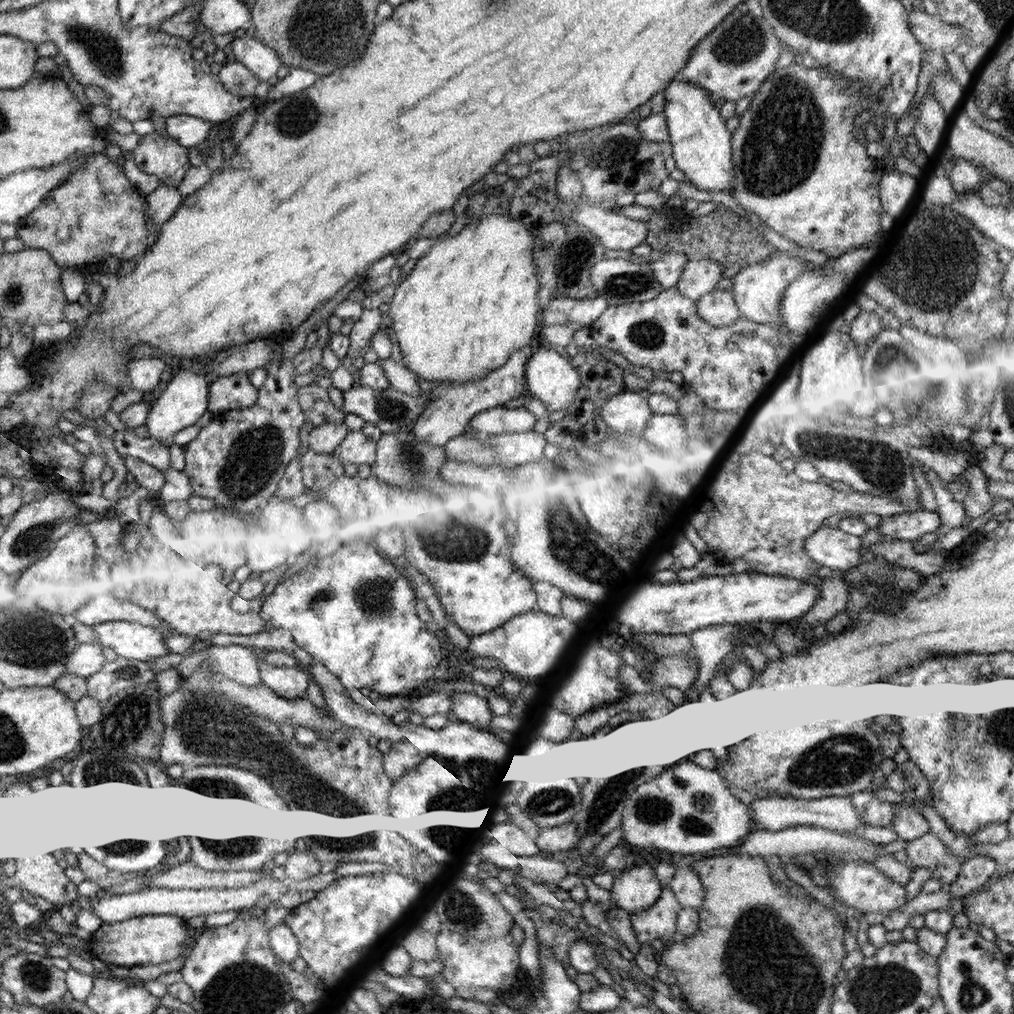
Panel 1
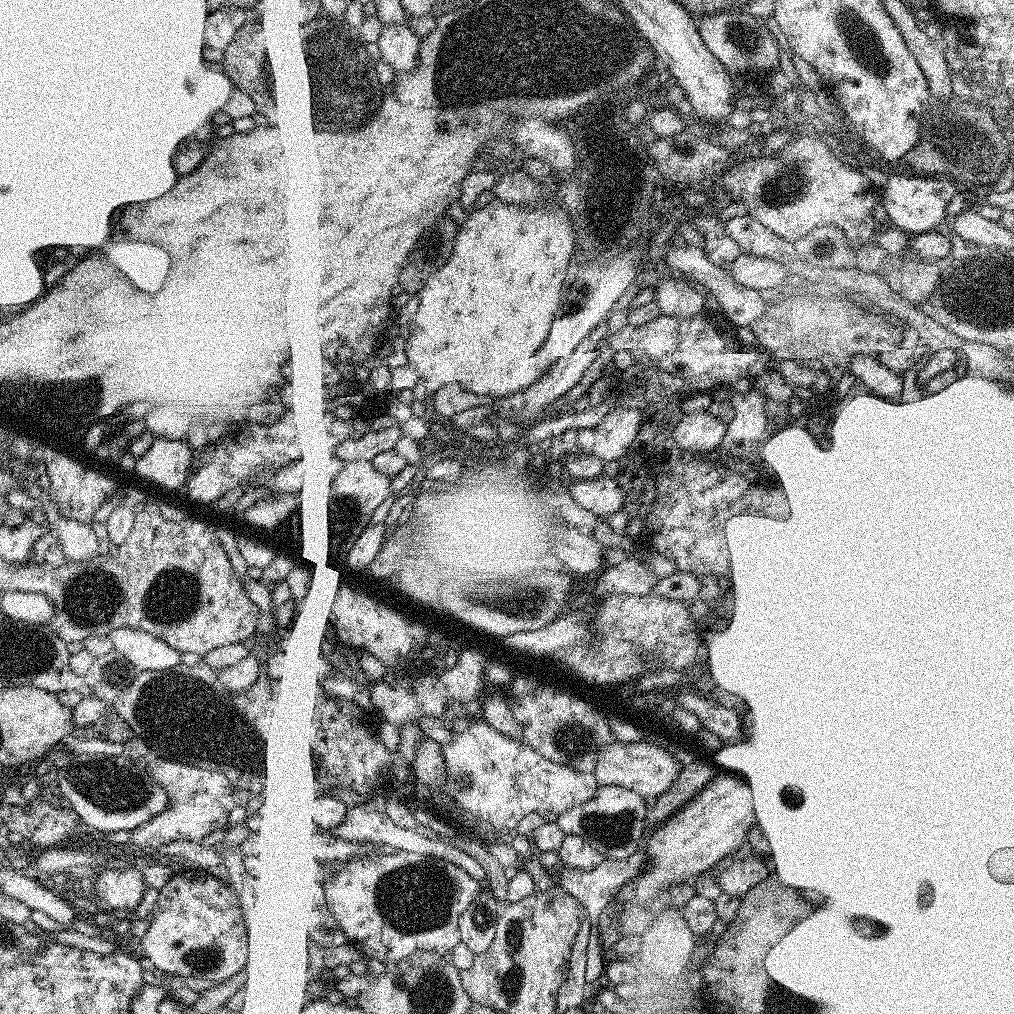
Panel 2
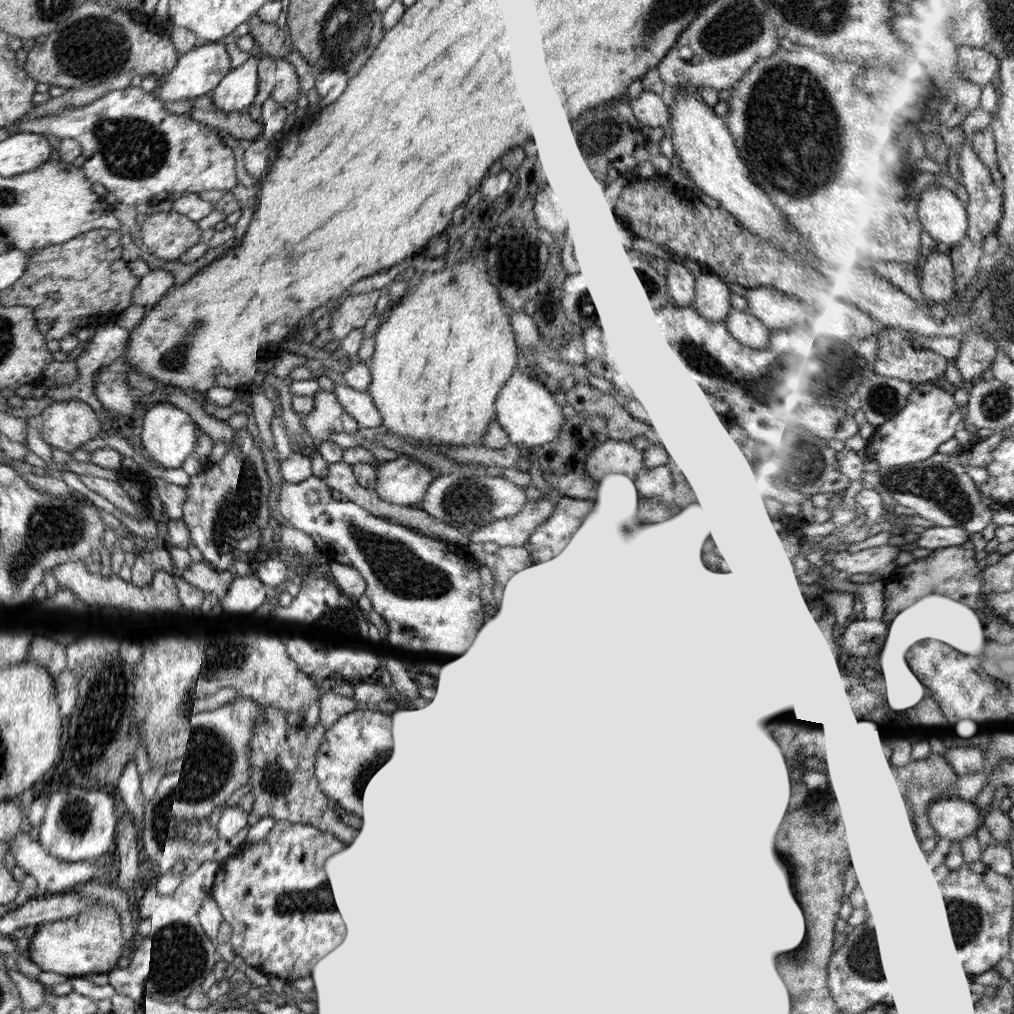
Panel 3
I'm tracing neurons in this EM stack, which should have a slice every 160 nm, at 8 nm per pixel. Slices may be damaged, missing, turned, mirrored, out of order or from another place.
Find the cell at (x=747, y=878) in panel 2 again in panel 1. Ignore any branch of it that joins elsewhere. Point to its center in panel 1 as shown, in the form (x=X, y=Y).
(x=686, y=887)

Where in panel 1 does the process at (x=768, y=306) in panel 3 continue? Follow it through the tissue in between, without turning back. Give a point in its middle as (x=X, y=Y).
(x=757, y=289)

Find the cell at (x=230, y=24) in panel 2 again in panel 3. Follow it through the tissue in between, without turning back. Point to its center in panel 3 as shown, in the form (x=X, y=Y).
(x=238, y=90)

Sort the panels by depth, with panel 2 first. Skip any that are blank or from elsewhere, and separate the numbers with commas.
2, 1, 3

